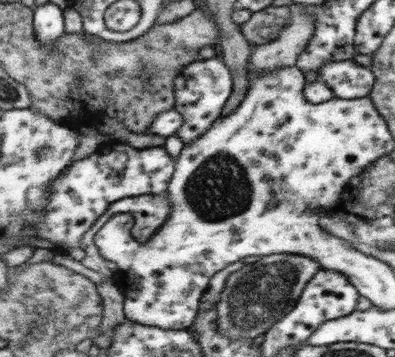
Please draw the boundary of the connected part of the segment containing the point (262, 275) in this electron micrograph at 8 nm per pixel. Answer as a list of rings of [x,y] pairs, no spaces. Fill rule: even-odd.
[[[269,255],[257,263],[244,265],[226,278],[226,284],[216,303],[217,331],[229,341],[253,340],[267,333],[275,323],[292,311],[305,284],[321,270],[319,263],[301,255]]]

